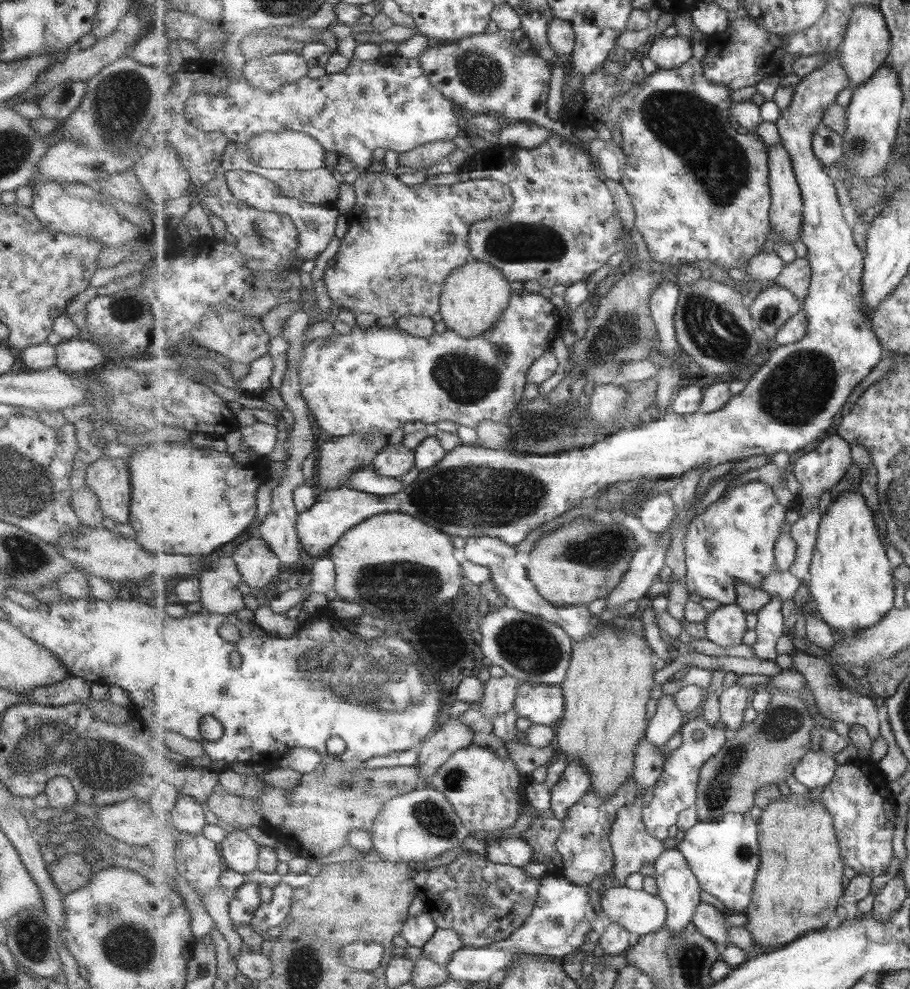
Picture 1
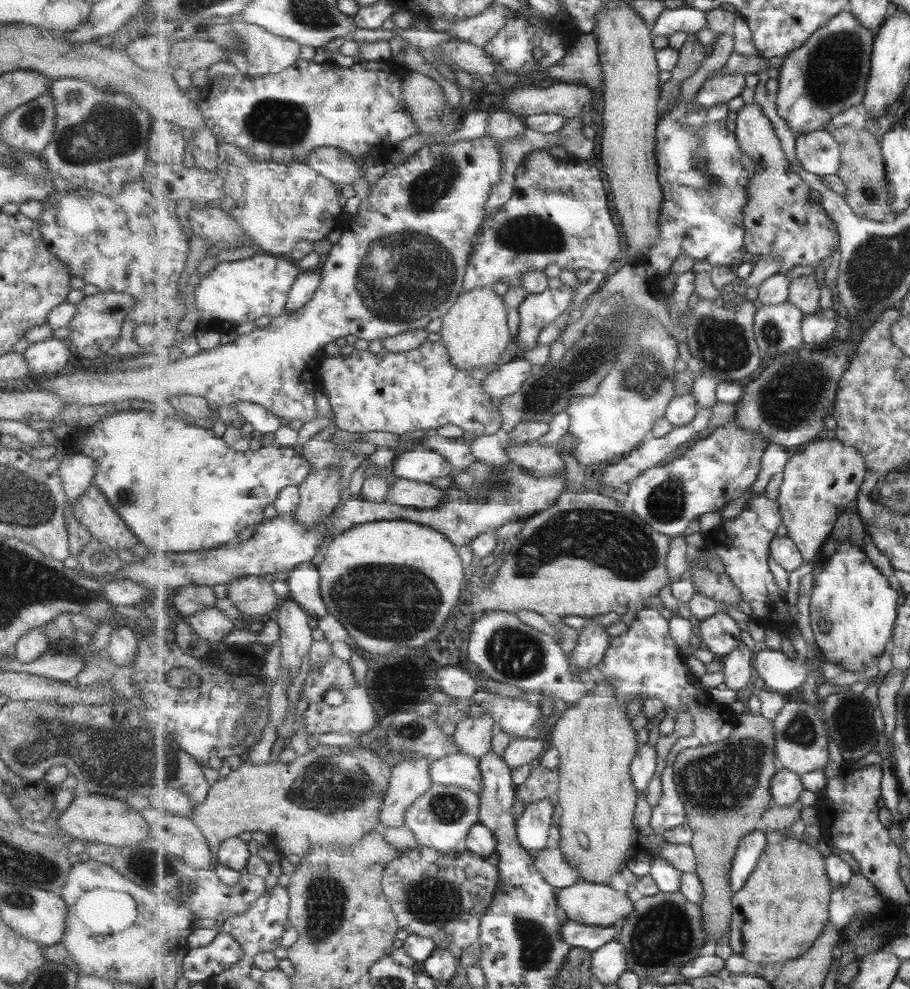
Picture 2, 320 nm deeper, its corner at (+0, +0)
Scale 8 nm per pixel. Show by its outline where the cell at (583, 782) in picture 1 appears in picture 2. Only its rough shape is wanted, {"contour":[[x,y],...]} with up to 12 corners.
{"contour":[[546,798],[516,820],[518,839],[532,854],[552,845],[555,805]]}

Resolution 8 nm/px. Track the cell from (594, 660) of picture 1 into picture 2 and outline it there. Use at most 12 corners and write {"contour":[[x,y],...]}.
{"contour":[[610,682],[556,721],[560,841],[582,881],[634,852],[637,732]]}

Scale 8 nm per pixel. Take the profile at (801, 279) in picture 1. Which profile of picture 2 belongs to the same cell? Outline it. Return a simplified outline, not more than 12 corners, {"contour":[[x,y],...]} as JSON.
{"contour":[[818,274],[792,280],[790,300],[805,315],[821,308]]}

